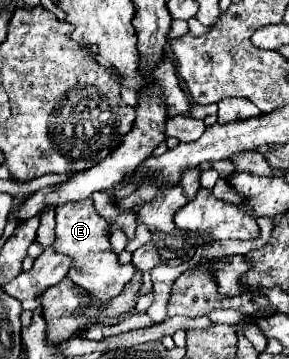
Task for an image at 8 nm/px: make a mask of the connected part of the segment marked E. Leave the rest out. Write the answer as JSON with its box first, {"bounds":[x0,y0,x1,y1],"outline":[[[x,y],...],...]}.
{"bounds":[53,199,135,305],"outline":[[[81,199],[81,201],[71,201],[71,203],[63,203],[55,207],[55,243],[53,249],[55,253],[67,255],[71,257],[71,267],[67,277],[81,289],[87,291],[87,295],[97,303],[97,305],[107,305],[111,303],[113,297],[117,297],[123,287],[133,279],[135,275],[135,267],[129,265],[121,265],[117,261],[117,253],[111,249],[109,243],[109,229],[107,229],[107,221],[97,215],[95,207],[93,207],[93,199]]]}

